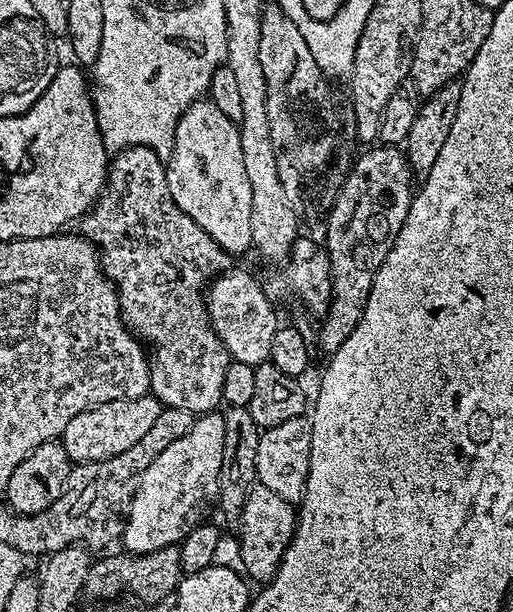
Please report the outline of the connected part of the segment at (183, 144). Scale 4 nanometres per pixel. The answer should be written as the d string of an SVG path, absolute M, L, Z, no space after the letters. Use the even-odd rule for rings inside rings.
M210 99L192 101L175 127L173 153L167 159L171 199L230 255L252 246L251 186L243 167L238 122L219 111Z

